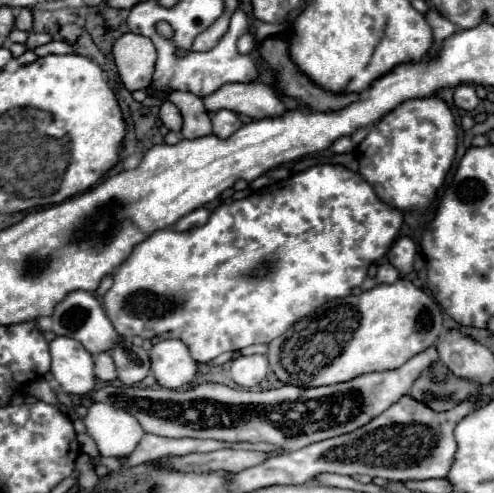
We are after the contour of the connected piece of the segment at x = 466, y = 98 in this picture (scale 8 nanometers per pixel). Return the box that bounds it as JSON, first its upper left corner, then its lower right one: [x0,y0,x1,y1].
[454,84,478,110]

